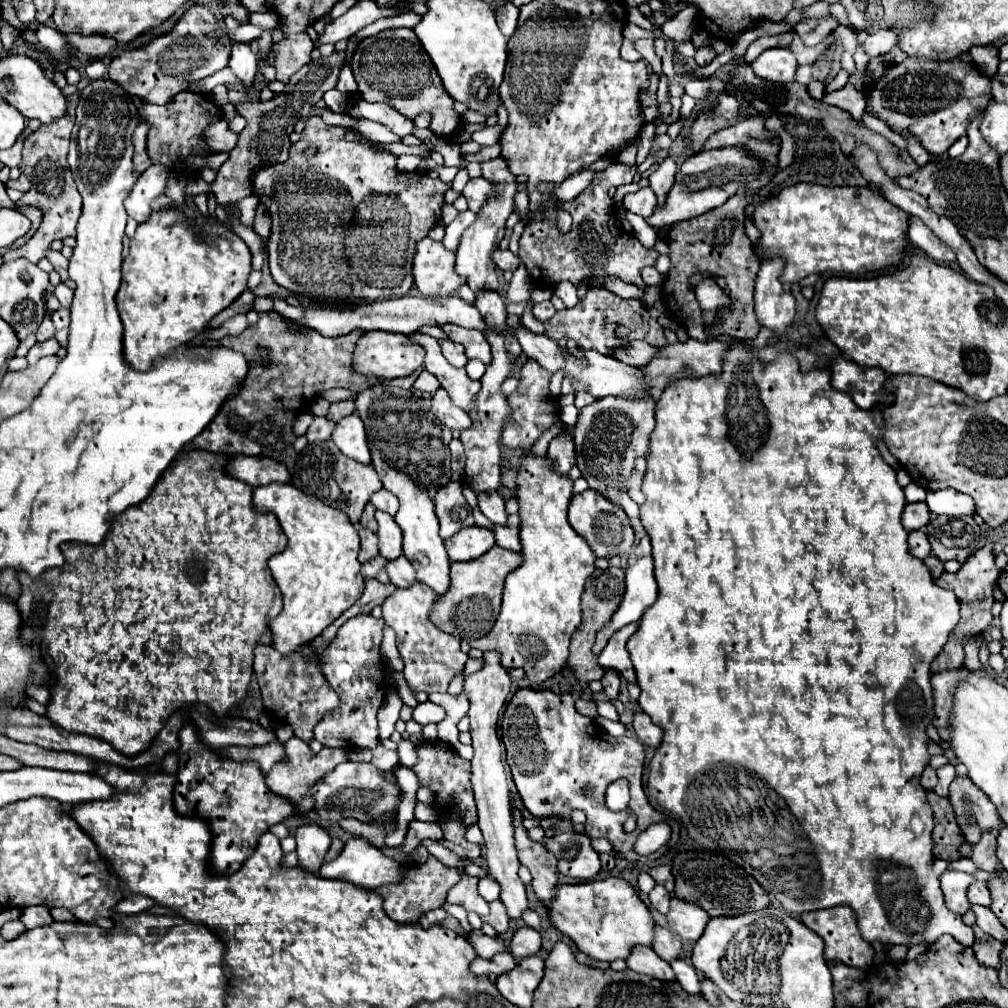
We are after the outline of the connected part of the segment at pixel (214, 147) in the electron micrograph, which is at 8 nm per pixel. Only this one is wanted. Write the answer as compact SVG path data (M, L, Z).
M223 118L217 120L217 122L213 122L213 124L209 124L209 130L205 130L203 138L205 138L205 144L207 144L209 154L229 152L237 144L237 134L233 134L229 130L227 120L223 120Z

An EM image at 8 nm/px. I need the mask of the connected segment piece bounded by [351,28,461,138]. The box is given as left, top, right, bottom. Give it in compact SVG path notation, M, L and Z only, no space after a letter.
M389 28L367 38L355 50L351 68L363 100L389 102L407 118L429 112L433 118L429 128L443 138L451 138L457 130L461 116L453 110L453 98L445 92L431 58L425 54L419 38L411 28Z

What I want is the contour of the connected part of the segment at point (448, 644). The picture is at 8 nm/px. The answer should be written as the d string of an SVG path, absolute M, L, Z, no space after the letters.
M415 582L409 588L397 588L385 602L383 602L383 620L389 628L397 634L397 650L405 664L405 680L411 690L431 692L447 692L449 682L455 678L459 670L463 670L465 660L469 658L461 648L459 640L441 632L437 626L431 624L429 612L437 594L429 590L429 586Z

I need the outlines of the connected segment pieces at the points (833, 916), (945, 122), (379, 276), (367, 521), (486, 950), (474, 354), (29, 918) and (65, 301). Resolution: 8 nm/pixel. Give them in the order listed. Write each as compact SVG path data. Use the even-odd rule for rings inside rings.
M833 906L829 910L805 912L805 914L801 914L801 922L823 938L825 960L841 960L847 966L855 966L855 968L871 966L873 954L875 954L873 946L861 938L859 928L857 928L857 916L853 914L853 910L849 910L849 906Z
M907 58L887 68L887 74L867 94L867 110L887 122L895 132L909 132L921 140L931 154L943 154L961 136L967 134L969 118L979 116L993 100L989 78L975 64L963 60L933 62L925 58Z
M309 116L301 140L289 148L289 160L285 164L257 170L253 178L253 190L273 218L267 256L275 282L287 290L293 288L295 292L305 294L321 306L343 302L335 294L353 294L353 288L357 288L357 294L367 300L405 296L413 286L411 266L415 244L441 220L443 194L451 186L443 180L429 178L427 172L397 170L397 156L377 150L369 142L345 140L349 130L353 128L325 126L319 116ZM309 144L317 144L319 152L315 158L305 160L301 152Z
M369 502L367 506L365 506L365 510L363 510L363 516L361 516L361 526L365 526L365 528L369 528L369 530L377 530L377 520L375 520L375 506Z
M473 930L467 940L475 948L477 956L481 956L481 958L491 958L491 956L495 956L499 952L509 952L503 936L501 938L499 936L487 936L481 930Z
M441 326L453 342L459 342L467 350L467 358L477 358L483 364L489 364L489 342L485 342L485 334L479 330L467 330L461 326Z
M45 905L30 906L22 911L19 919L27 930L51 924L54 919Z
M63 282L59 284L59 286L55 286L55 298L61 302L61 306L65 306L65 308L69 308L71 306L71 300L73 300L73 290L69 288L69 286L65 286Z

